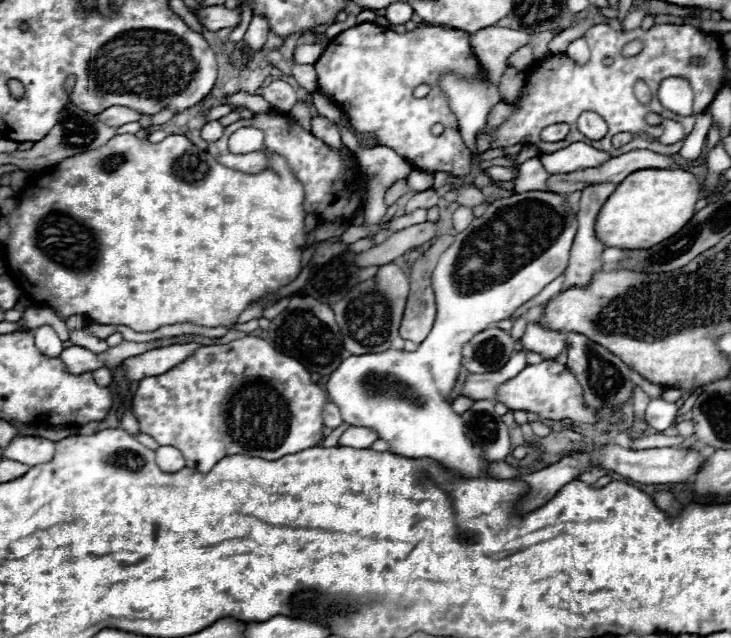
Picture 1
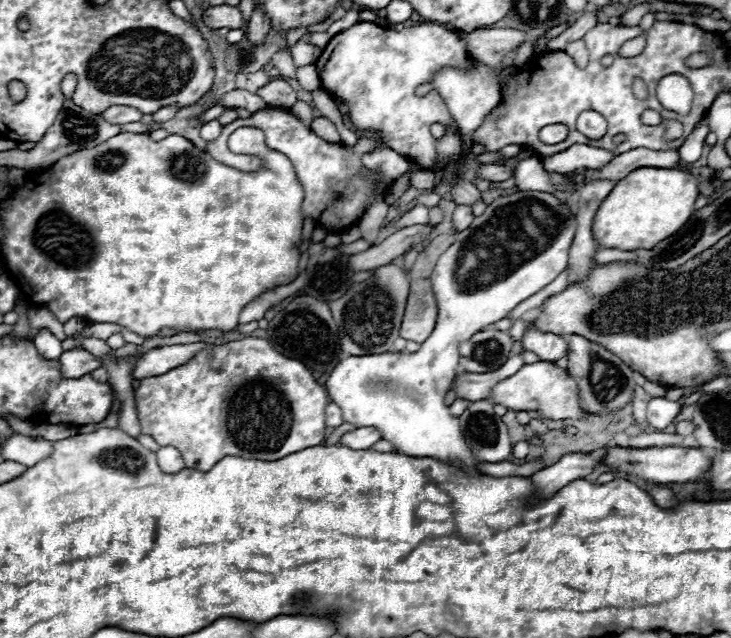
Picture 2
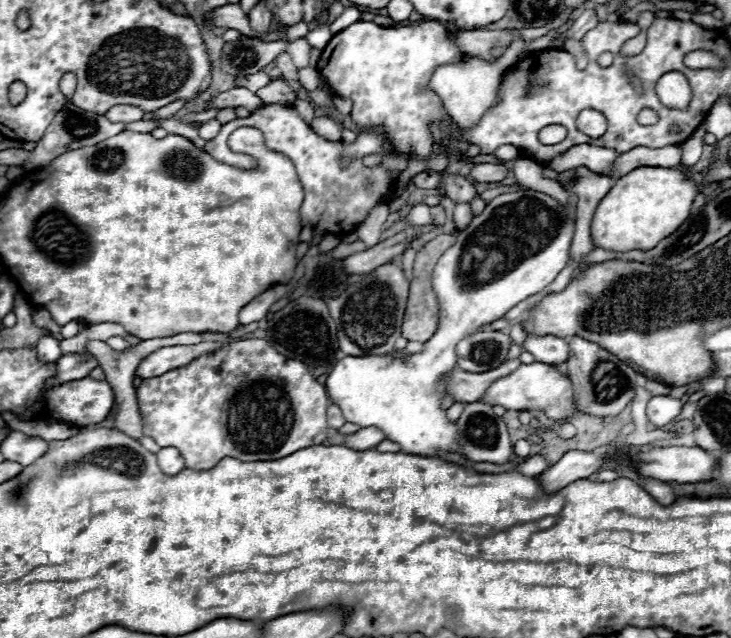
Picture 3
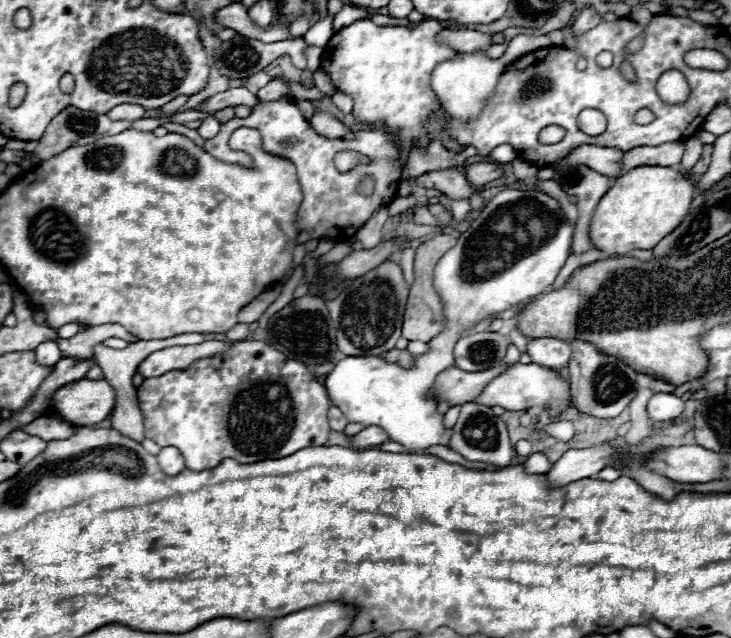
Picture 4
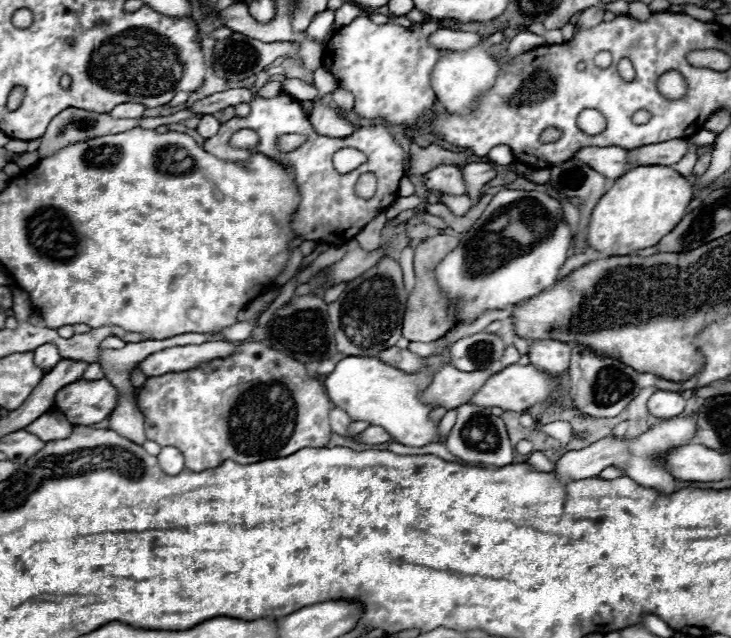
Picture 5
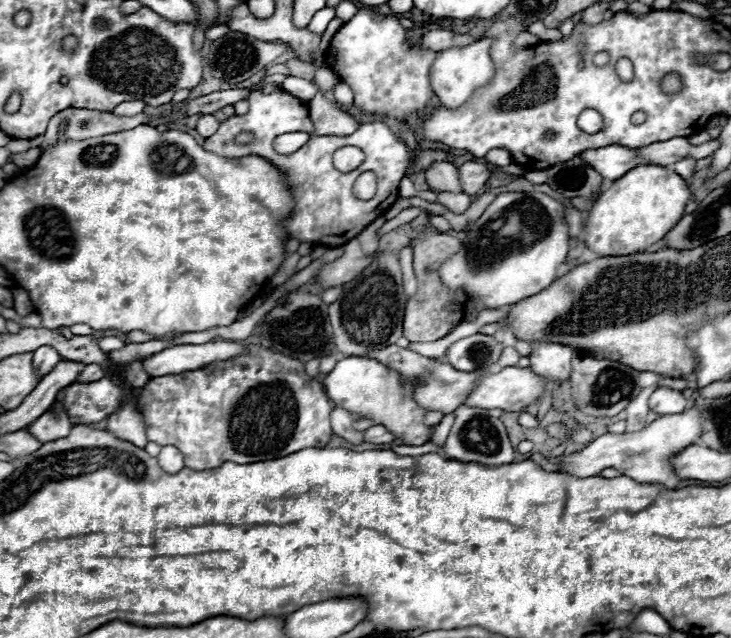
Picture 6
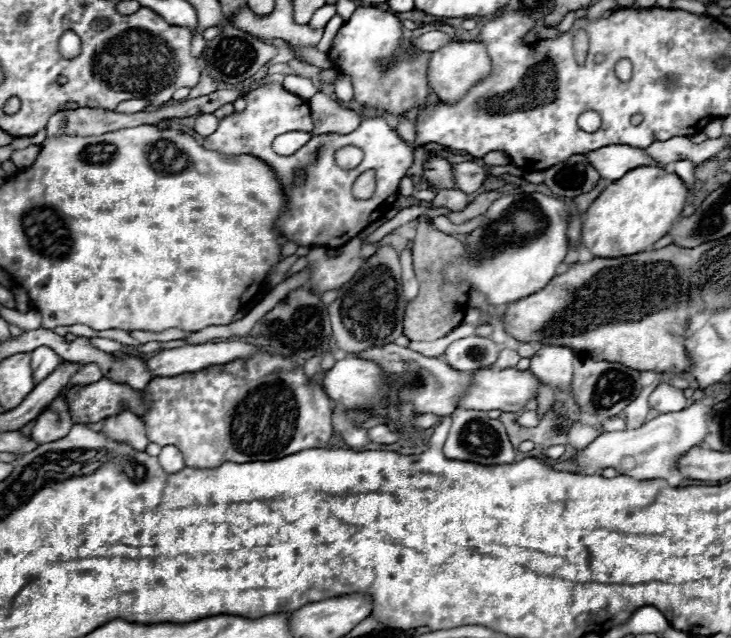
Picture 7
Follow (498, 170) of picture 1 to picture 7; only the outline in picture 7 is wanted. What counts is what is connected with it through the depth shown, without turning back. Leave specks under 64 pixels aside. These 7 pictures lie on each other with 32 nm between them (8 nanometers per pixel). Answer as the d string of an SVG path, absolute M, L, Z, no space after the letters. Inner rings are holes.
M462 162L462 164L454 164L454 174L456 174L456 184L462 192L472 194L476 192L484 180L490 176L488 168L478 164L478 162Z

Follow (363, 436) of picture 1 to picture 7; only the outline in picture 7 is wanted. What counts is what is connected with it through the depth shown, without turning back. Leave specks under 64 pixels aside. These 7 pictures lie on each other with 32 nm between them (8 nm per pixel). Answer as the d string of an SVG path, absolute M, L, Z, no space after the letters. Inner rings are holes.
M378 424L378 426L374 426L374 428L368 430L368 438L370 438L370 442L376 442L376 444L392 444L392 442L400 440L400 434L392 432L384 424Z

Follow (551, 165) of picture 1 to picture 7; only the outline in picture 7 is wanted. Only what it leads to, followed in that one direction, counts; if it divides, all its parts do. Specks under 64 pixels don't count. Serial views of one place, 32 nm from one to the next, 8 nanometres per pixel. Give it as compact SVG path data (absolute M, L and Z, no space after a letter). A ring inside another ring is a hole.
M610 144L598 150L586 152L584 156L592 166L596 166L600 176L606 180L618 180L626 172L638 166L652 166L652 164L660 166L658 162L652 162L652 158L648 158L642 152L642 148L630 148L624 144Z

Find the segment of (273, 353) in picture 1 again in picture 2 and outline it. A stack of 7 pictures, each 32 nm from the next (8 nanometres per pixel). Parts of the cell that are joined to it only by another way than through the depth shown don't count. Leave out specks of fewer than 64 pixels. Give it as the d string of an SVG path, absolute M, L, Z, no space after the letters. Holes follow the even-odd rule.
M242 338L204 348L186 364L162 376L140 380L134 398L142 434L154 436L160 446L176 446L186 466L200 472L208 472L224 456L278 460L326 440L326 424L322 418L322 410L328 406L326 390L312 378L312 372L302 362L286 358L262 338Z

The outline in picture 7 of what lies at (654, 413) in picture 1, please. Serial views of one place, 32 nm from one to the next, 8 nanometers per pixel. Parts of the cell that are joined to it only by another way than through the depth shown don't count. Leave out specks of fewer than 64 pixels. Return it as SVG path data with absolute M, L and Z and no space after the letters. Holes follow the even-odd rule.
M660 384L650 396L650 408L654 408L660 414L680 412L686 408L686 398L684 398L682 390L668 386L668 384Z

